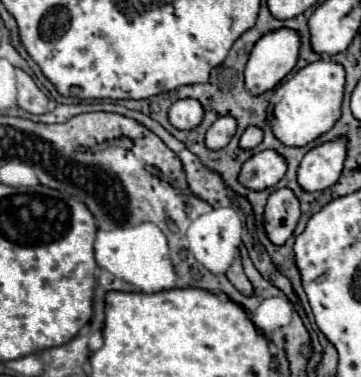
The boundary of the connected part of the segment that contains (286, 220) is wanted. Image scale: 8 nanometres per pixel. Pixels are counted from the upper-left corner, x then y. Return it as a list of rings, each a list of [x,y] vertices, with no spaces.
[[[279,188],[269,196],[265,206],[265,230],[273,244],[285,244],[293,234],[299,218],[299,200],[291,188]]]

